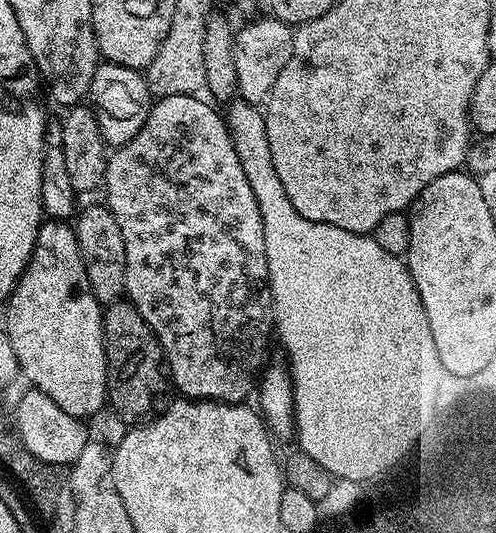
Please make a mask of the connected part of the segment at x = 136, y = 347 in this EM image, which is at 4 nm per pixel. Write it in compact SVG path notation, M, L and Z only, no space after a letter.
M129 299L111 301L105 306L102 314L102 342L106 344L106 396L109 408L119 413L131 426L153 421L168 404L166 392L171 392L172 382L166 356L162 354L156 335Z

